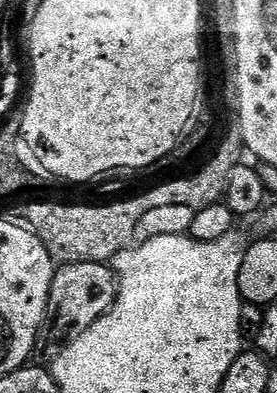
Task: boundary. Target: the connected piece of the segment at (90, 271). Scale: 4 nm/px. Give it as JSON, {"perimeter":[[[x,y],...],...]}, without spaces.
{"perimeter":[[[67,262],[59,265],[54,272],[52,288],[48,296],[48,308],[44,312],[42,326],[38,330],[38,345],[36,358],[39,363],[53,364],[61,354],[68,349],[100,316],[104,316],[114,307],[114,301],[118,299],[118,276],[105,262]]]}

